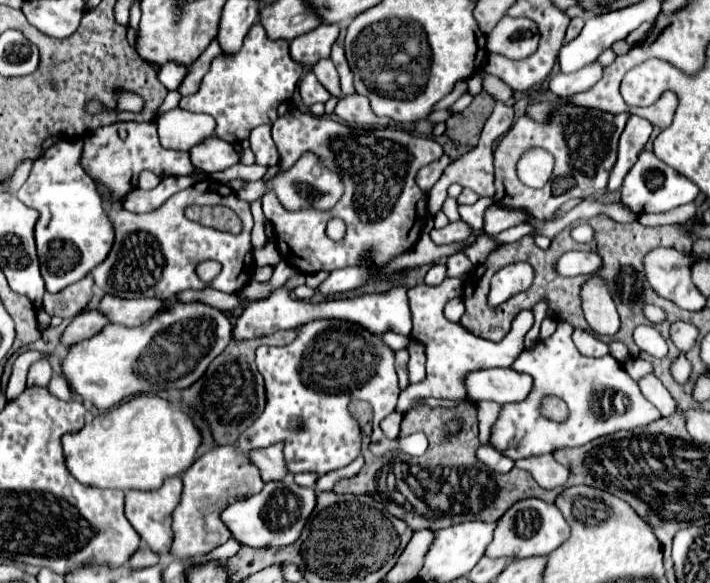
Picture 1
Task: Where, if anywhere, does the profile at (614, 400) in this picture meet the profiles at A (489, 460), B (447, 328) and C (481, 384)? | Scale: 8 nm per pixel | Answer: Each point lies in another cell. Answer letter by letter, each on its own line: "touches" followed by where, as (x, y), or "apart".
A: touches (501, 453)
B: touches (515, 358)
C: touches (529, 391)

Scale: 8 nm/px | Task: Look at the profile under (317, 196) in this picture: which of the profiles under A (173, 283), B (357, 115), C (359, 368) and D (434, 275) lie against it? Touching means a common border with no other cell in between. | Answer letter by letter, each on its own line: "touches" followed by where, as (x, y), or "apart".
A: touches (241, 199)
B: apart
C: apart
D: apart

